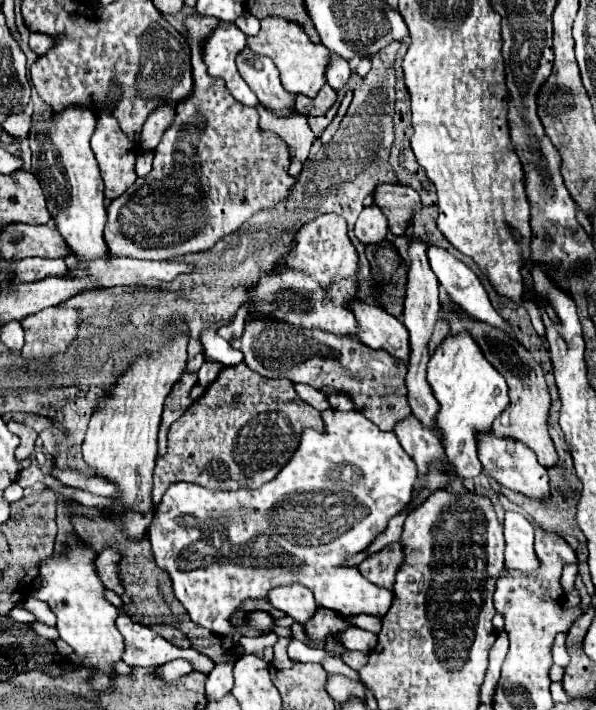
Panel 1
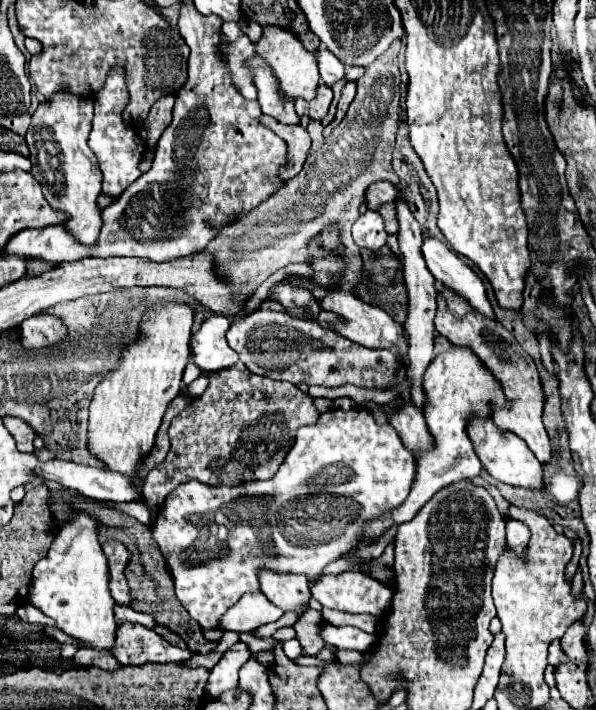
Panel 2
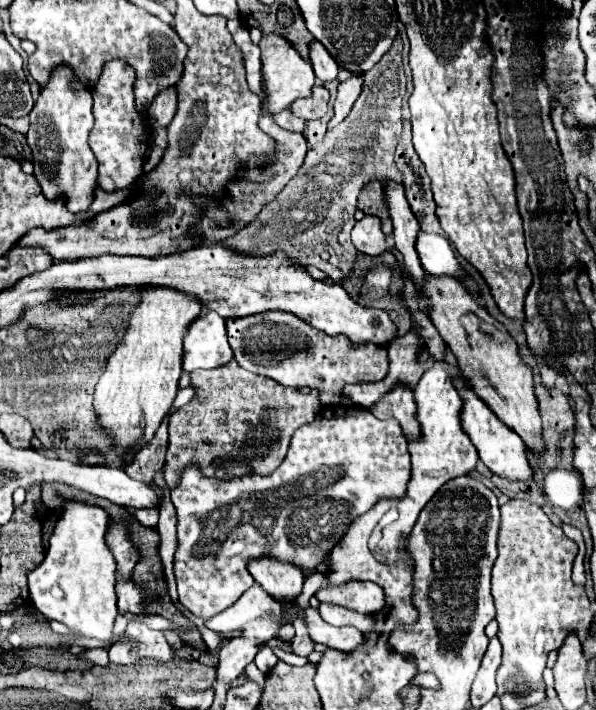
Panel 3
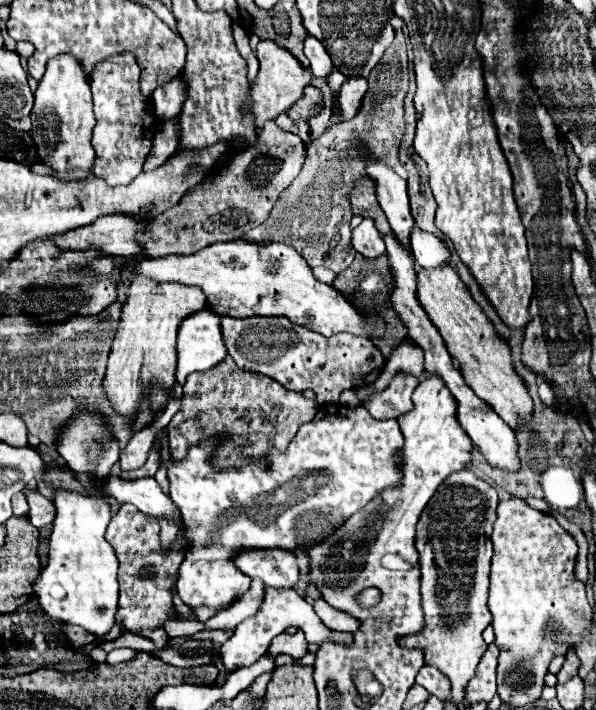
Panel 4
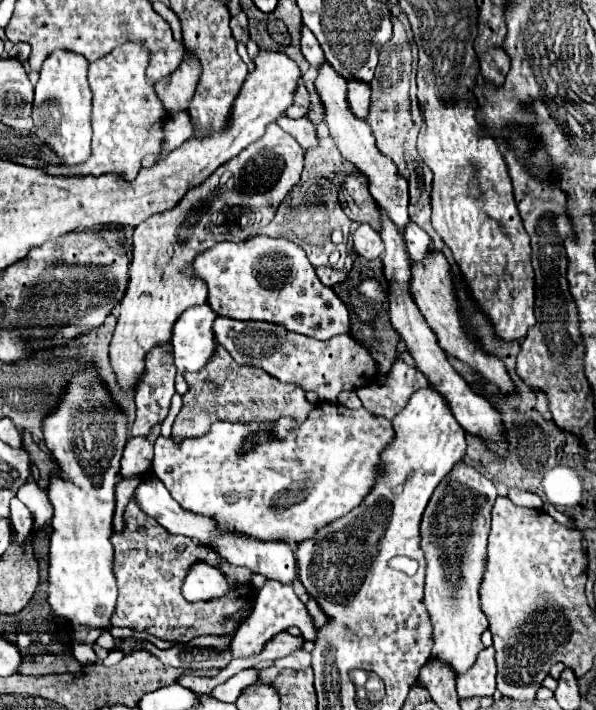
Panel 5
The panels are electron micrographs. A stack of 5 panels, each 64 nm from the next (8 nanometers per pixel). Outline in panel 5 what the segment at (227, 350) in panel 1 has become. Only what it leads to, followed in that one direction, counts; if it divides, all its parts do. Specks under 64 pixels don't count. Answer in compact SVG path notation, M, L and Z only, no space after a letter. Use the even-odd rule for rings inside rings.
M200 304L196 308L188 308L188 312L184 312L184 316L180 316L180 320L176 320L172 328L174 360L178 368L176 392L180 396L189 389L182 374L204 368L214 354L216 348L216 340L212 332L214 320L216 320L216 312L212 312L208 304Z

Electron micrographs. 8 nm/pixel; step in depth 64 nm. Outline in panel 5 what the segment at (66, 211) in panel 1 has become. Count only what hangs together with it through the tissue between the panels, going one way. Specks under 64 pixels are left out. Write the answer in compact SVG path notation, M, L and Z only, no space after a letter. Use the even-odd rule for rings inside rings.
M56 50L44 60L36 84L32 108L36 134L40 136L40 140L48 142L48 146L64 160L66 166L74 166L90 158L92 92L86 80L86 72L88 62L84 56L68 50Z

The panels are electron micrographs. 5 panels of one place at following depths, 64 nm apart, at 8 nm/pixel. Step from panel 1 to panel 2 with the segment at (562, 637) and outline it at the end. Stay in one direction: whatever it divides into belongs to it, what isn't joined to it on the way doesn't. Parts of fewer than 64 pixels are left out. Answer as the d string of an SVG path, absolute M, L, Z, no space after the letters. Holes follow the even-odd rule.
M554 640L549 646L547 661L552 666L557 666L562 662L568 662L568 657L562 652L560 640Z

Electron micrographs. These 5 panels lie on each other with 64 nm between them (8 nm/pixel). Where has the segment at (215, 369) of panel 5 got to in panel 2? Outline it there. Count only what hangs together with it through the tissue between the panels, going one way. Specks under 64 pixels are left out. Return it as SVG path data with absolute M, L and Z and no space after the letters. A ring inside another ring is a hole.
M236 362L230 368L210 374L208 388L202 396L192 400L170 424L170 452L164 462L154 468L142 482L142 492L146 504L152 510L160 510L168 492L172 492L184 480L196 478L210 486L236 486L248 480L268 480L278 472L284 456L294 444L296 430L318 420L318 410L314 412L314 398L338 398L348 396L358 406L384 404L396 394L410 394L410 380L404 378L392 388L360 388L360 386L340 386L330 390L324 386L312 386L310 392L300 392L294 384L278 382L272 378L256 376Z

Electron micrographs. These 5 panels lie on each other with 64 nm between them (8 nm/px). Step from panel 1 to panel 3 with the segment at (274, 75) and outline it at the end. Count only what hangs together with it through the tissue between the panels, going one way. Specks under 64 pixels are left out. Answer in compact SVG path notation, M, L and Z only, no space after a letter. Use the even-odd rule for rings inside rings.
M284 110L284 112L280 112L280 114L272 116L272 118L274 118L274 122L276 122L278 126L282 126L284 130L290 130L290 132L304 132L304 120L296 118L290 110Z

